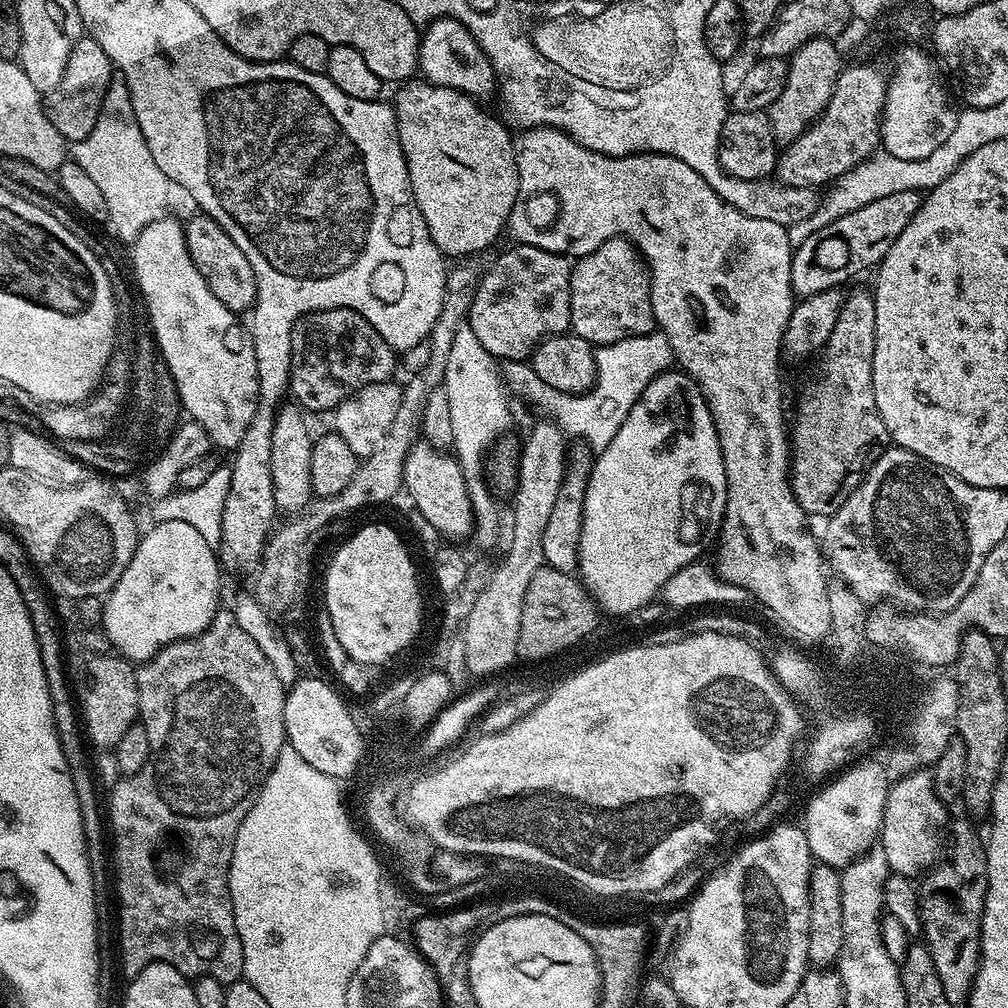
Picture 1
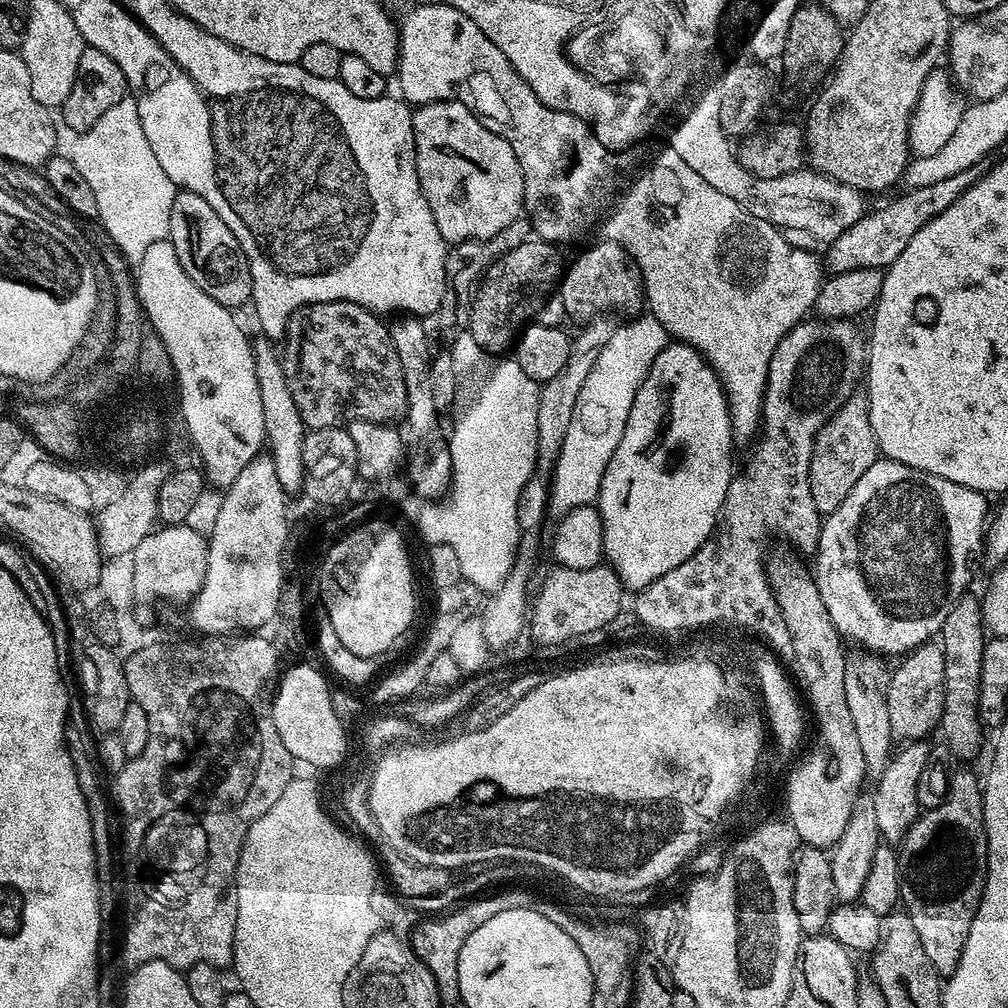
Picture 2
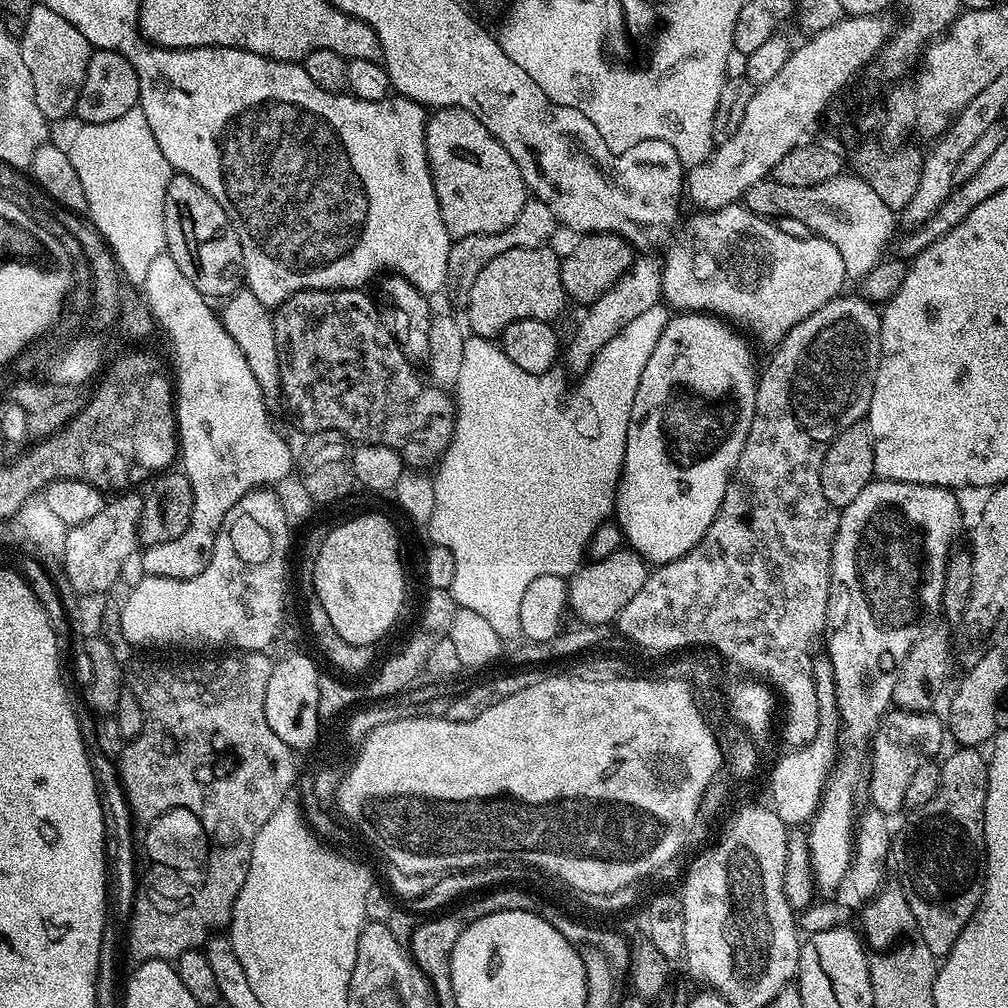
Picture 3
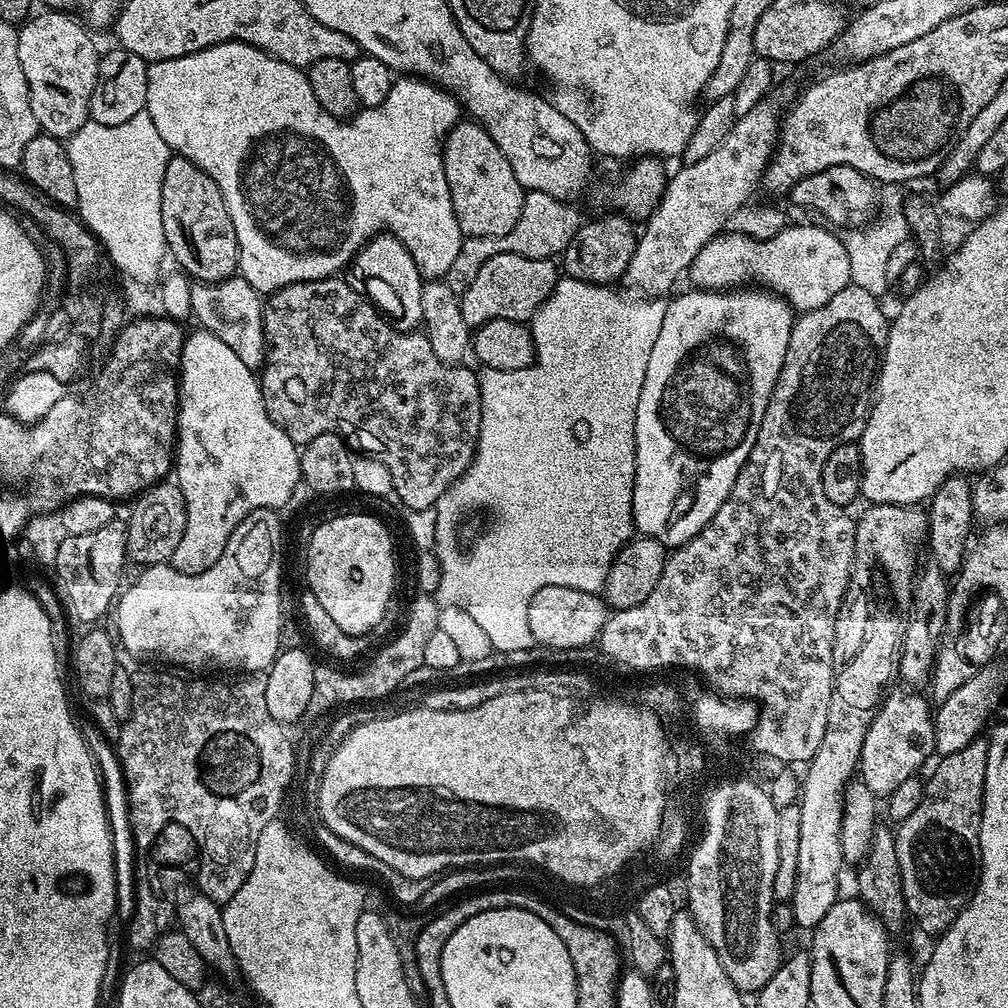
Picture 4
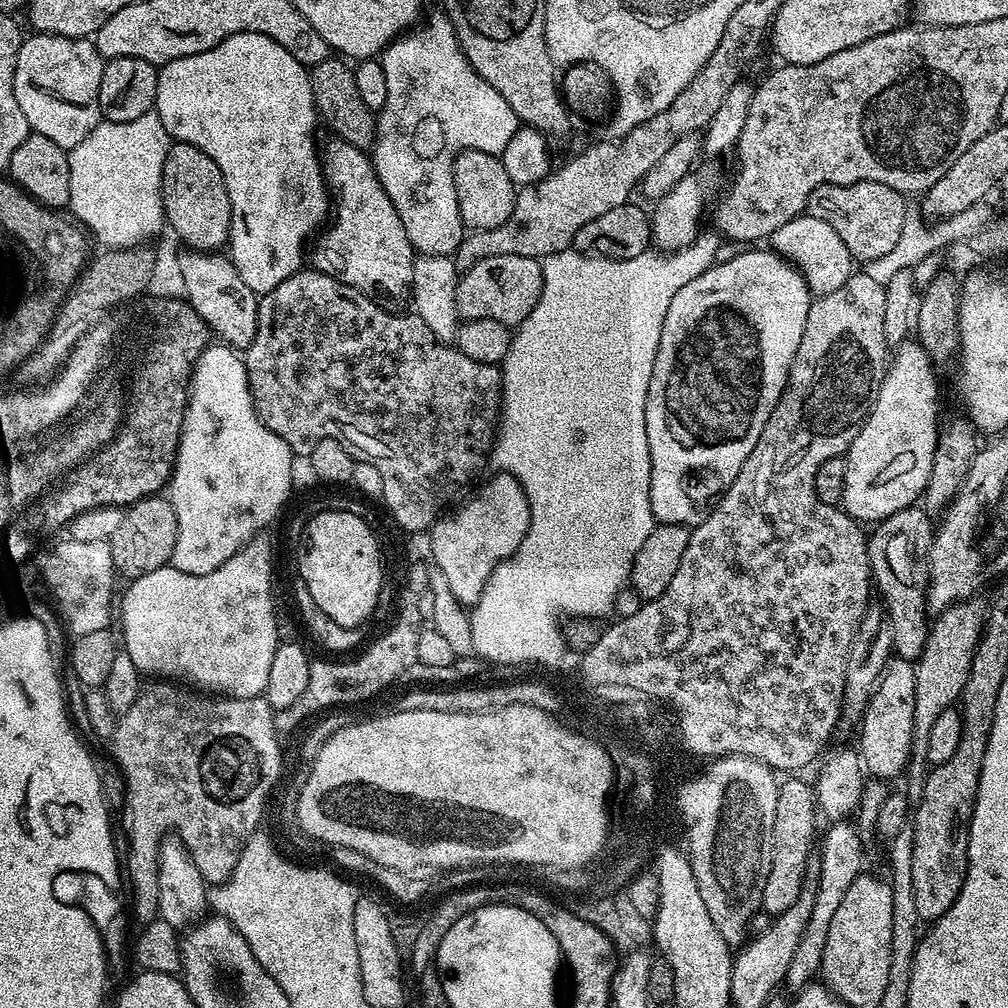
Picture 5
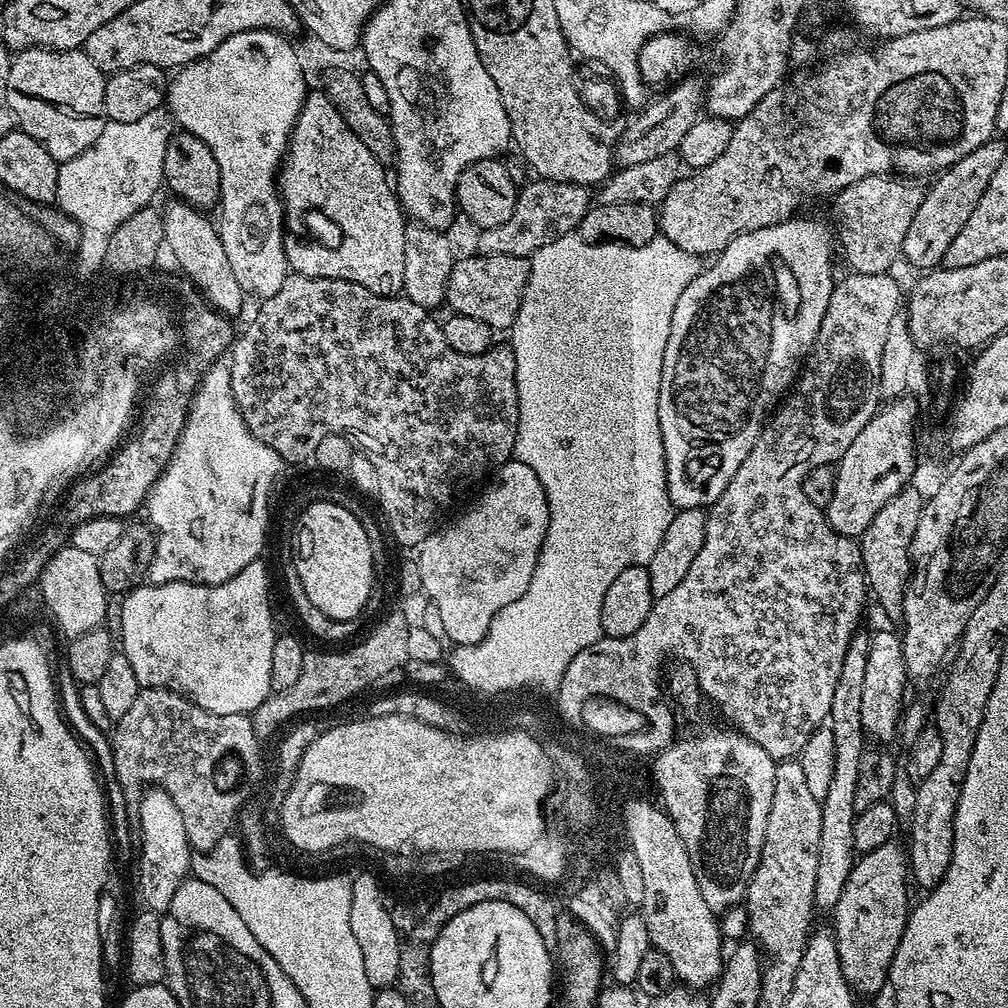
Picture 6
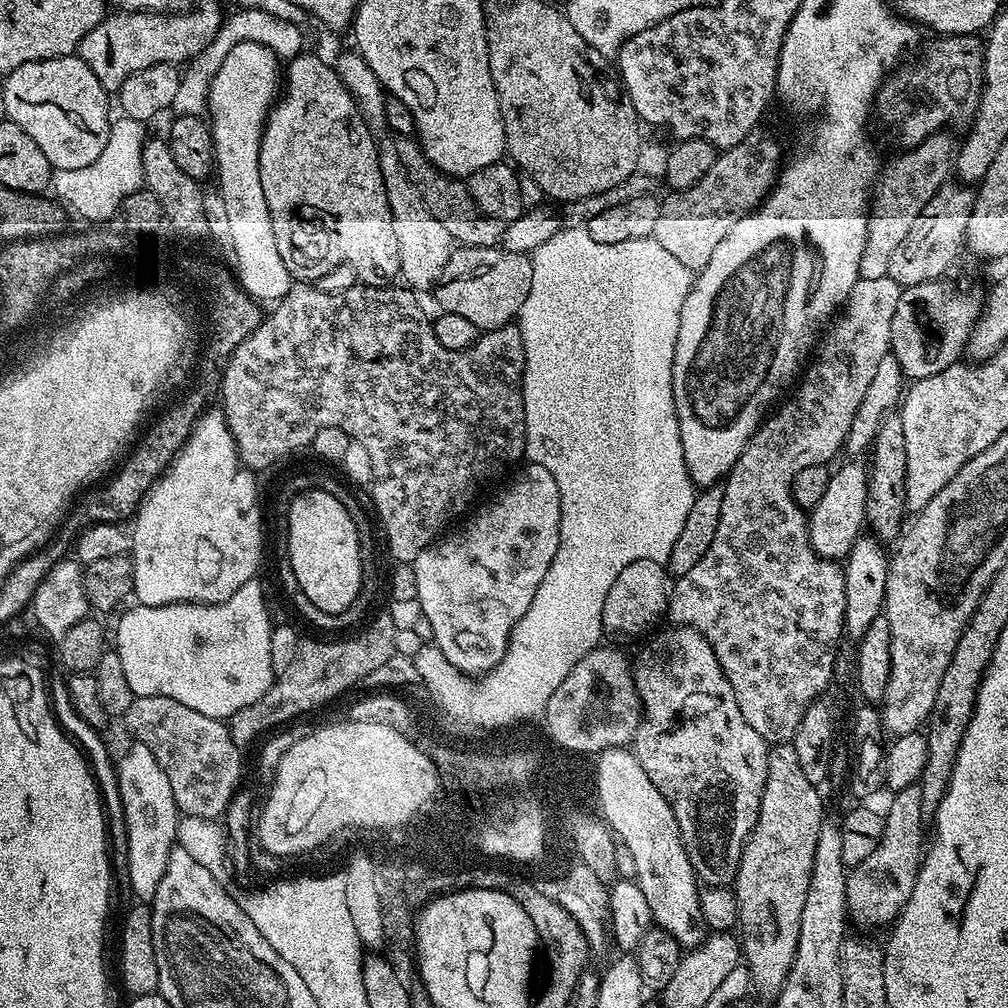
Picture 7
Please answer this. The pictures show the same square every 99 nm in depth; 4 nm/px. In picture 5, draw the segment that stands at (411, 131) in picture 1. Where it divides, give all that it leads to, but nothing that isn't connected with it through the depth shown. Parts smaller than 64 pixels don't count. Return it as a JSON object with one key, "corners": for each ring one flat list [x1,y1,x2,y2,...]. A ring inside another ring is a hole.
{"corners":[[468,148,456,155,452,163,454,186,458,194,458,206,464,219,464,227,468,230,493,228,502,226,516,205,517,185,512,183,510,174,506,174,506,166,499,155,491,156,491,151,484,148]]}

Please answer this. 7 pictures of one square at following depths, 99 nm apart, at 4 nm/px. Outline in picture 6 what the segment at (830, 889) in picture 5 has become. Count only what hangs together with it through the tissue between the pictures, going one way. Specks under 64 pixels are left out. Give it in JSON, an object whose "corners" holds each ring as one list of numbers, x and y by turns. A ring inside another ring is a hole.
{"corners":[[856,631,850,638,846,658,842,658,842,674,838,674,838,687,826,727,834,734,834,779,830,791,821,803,822,842,818,842,818,874,814,882,814,905,817,909,835,909,838,898,850,878,850,870,856,865,858,853,854,846,854,822,858,811,856,783,860,773,860,762,866,753,866,733,862,726,862,685,866,679,866,658,868,657,869,633]]}

